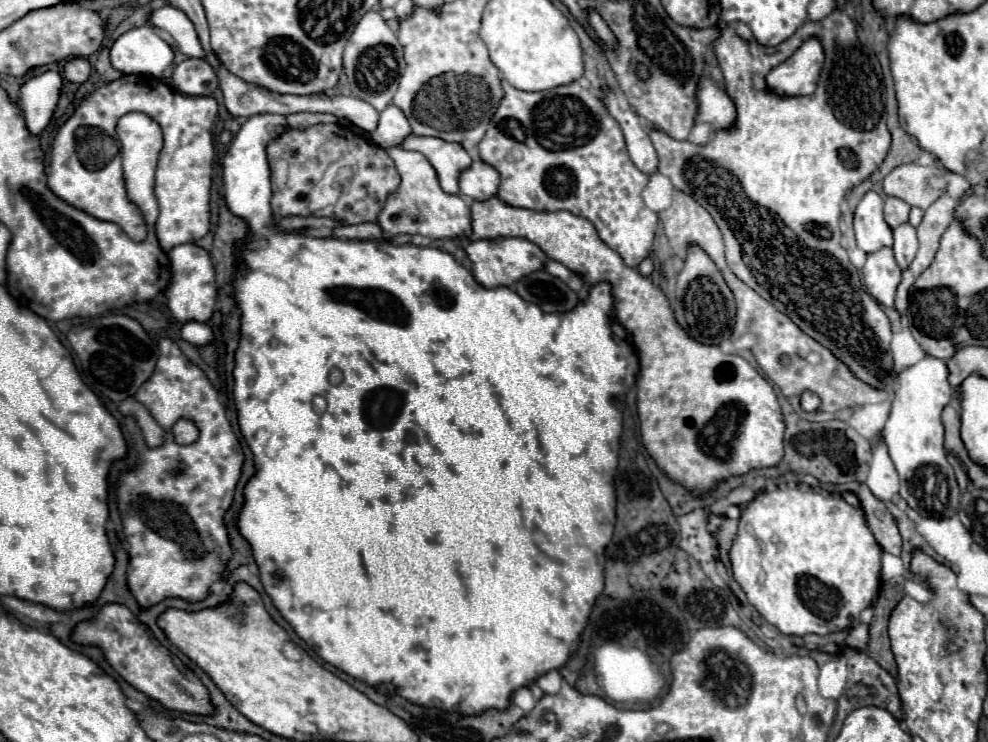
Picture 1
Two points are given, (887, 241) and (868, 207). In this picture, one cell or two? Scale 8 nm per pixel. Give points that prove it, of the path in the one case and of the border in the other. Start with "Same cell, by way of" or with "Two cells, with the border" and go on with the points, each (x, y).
Same cell, by way of (884, 236)

